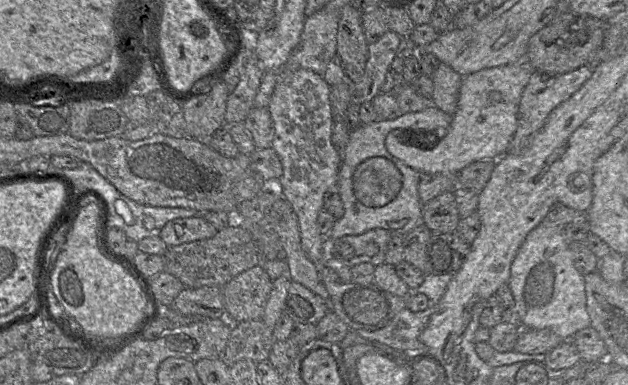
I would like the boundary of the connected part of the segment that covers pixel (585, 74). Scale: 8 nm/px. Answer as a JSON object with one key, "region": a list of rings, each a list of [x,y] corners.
{"region":[[[582,66],[571,72],[559,75],[533,71],[520,99],[517,128],[506,154],[516,156],[523,154],[530,146],[533,137],[542,129],[549,114],[576,93],[591,78],[592,73],[593,67],[590,66]]]}

